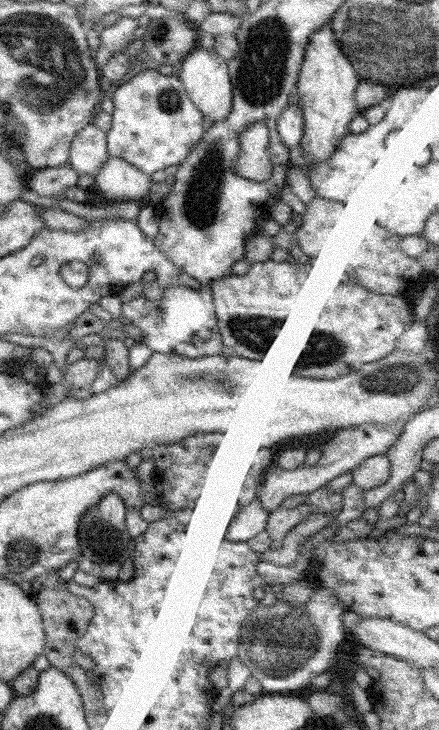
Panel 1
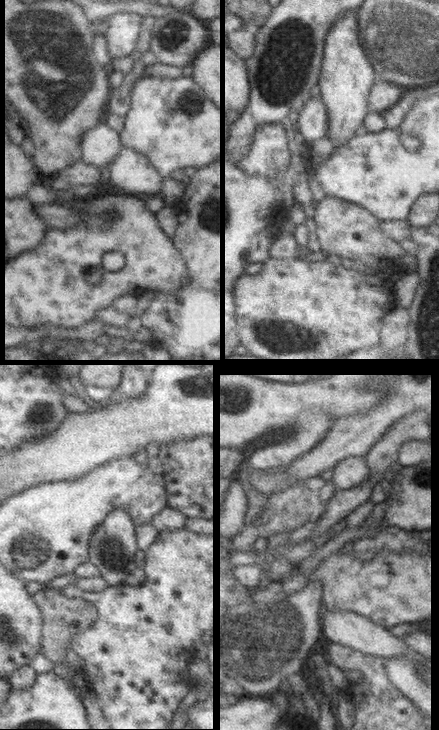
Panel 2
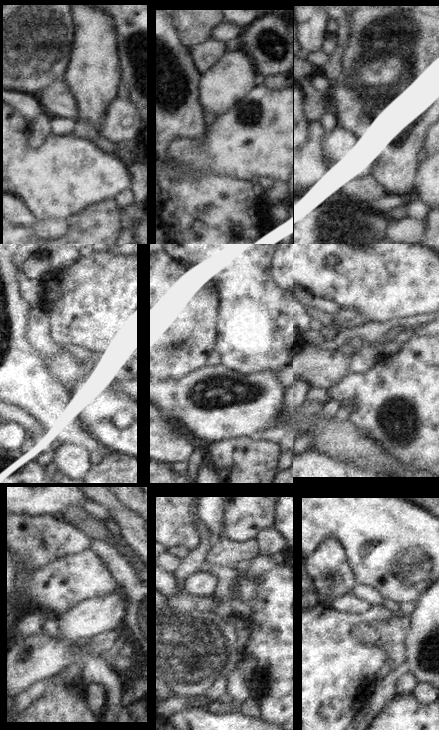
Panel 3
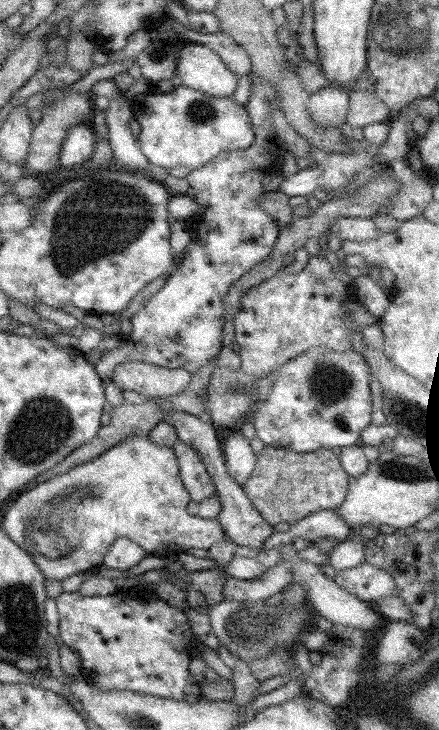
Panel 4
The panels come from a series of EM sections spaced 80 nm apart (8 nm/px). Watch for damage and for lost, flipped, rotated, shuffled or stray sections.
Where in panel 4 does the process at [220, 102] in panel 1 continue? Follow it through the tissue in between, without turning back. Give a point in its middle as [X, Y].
[198, 67]

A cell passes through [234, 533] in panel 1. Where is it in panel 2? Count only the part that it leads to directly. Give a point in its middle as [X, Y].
[231, 516]

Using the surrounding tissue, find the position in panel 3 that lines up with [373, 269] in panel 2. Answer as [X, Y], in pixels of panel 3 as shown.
[52, 262]

